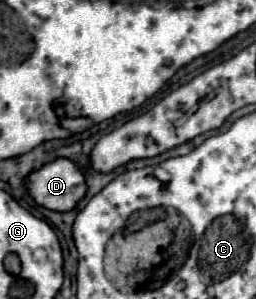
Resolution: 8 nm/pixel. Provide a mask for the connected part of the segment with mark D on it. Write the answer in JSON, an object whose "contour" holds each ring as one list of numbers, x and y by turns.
{"contour":[[58,158,28,178,30,196,44,208,70,212,86,196,88,184,72,160]]}

